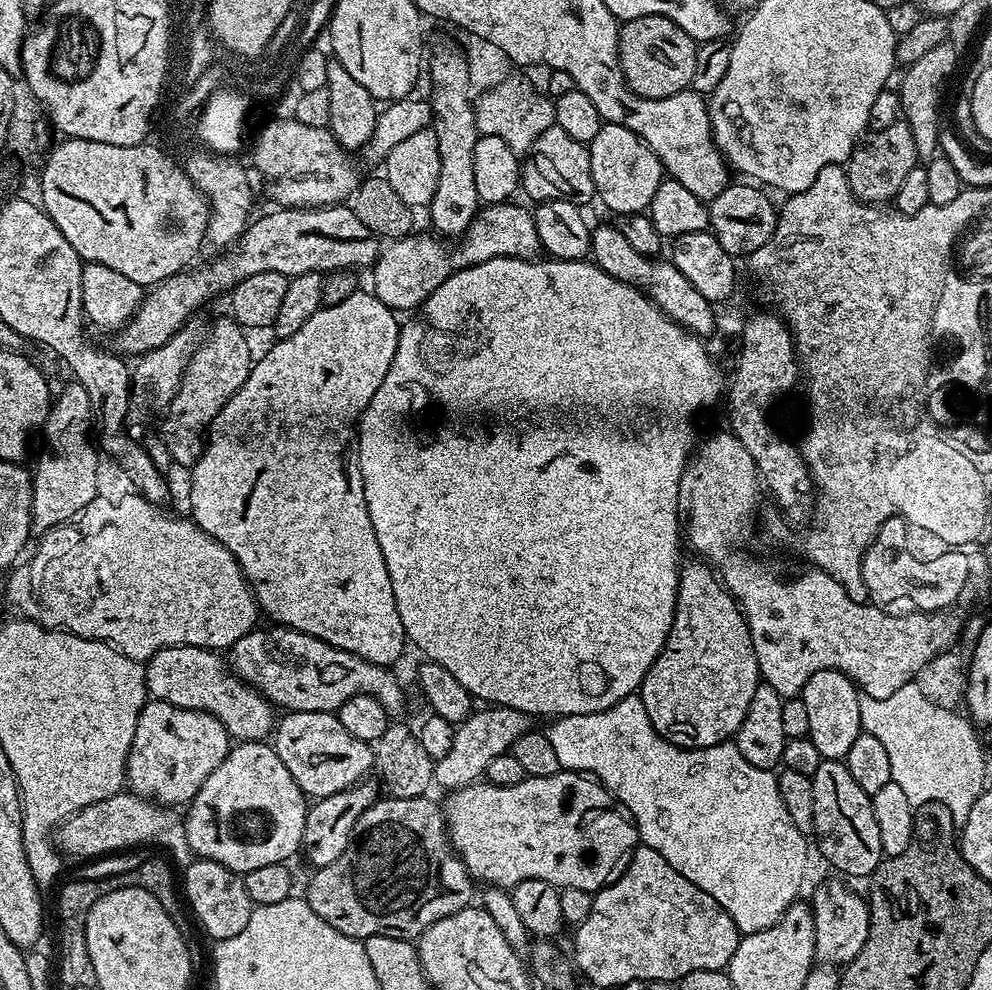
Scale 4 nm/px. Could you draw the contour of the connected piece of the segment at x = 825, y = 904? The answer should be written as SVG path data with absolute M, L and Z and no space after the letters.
M828 880L816 888L810 899L812 917L814 918L814 954L815 963L837 970L843 969L854 958L858 958L858 950L866 946L866 938L870 934L870 914L868 901L863 895L851 892L845 881Z

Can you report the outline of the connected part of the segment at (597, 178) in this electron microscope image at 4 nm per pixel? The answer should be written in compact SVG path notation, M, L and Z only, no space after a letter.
M601 123L598 134L594 134L594 138L587 146L590 154L590 174L594 178L598 200L616 216L632 216L635 212L647 213L660 181L666 176L664 167L660 165L660 160L654 154L654 150L650 150L647 142L638 138L638 134L631 132L624 124Z

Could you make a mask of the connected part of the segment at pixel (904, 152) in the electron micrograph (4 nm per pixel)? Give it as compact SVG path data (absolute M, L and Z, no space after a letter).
M903 122L886 126L886 130L878 130L865 135L846 161L850 190L863 204L877 206L884 206L895 201L898 189L902 187L902 182L906 179L906 174L910 174L910 170L914 170L917 166L914 134L910 126Z

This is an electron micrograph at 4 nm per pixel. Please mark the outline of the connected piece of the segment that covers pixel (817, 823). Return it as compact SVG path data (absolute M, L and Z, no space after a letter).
M821 759L820 765L812 775L814 786L814 818L812 819L812 832L814 844L820 847L820 852L837 868L845 877L864 876L871 877L872 871L880 864L884 851L882 850L882 838L878 838L878 822L874 822L874 810L872 809L871 795L854 782L850 775L847 763L844 760Z

